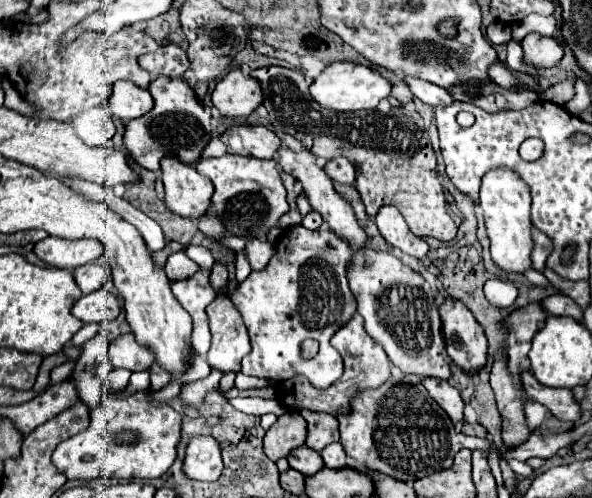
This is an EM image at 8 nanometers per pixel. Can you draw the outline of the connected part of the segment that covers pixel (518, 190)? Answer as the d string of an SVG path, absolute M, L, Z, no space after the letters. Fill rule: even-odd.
M492 168L482 176L480 186L480 208L484 210L484 220L490 238L490 254L496 266L504 272L526 272L532 268L530 252L532 252L532 222L530 222L530 188L514 174L510 168Z

